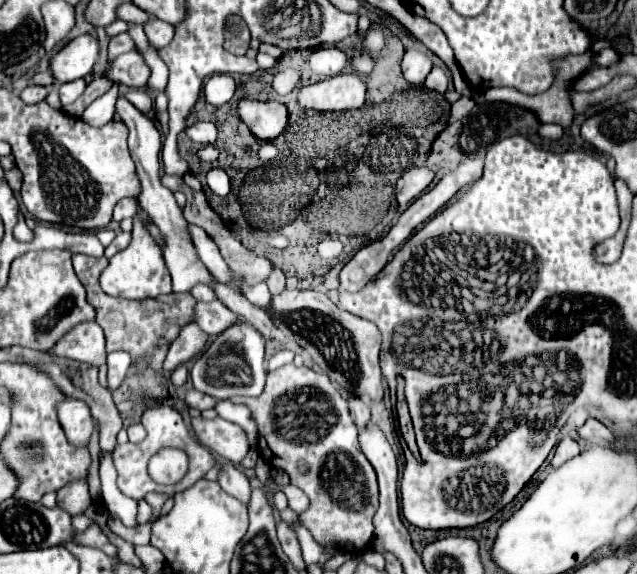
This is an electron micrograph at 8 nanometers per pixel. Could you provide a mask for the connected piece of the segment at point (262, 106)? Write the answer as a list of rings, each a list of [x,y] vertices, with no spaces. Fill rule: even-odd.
[[[242,98],[238,104],[238,116],[242,122],[262,140],[274,140],[282,134],[288,122],[284,104],[266,104],[252,98]]]

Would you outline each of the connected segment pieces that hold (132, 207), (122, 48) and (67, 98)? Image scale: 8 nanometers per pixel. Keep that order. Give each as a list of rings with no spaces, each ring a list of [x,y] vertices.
[[[124,198],[114,208],[114,220],[116,222],[120,222],[122,218],[128,218],[128,216],[134,216],[134,214],[136,214],[136,200],[134,198]]]
[[[118,34],[118,36],[110,38],[110,44],[108,44],[110,60],[116,58],[118,54],[122,54],[122,52],[132,52],[134,48],[136,48],[136,44],[134,44],[134,40],[128,34]]]
[[[80,78],[80,80],[72,80],[72,82],[66,82],[66,84],[60,84],[60,100],[62,104],[72,104],[86,88],[86,82]]]

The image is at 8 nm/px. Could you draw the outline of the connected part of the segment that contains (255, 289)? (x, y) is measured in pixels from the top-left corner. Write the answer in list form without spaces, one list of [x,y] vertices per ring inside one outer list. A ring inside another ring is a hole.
[[[264,282],[252,286],[250,290],[244,290],[244,292],[246,292],[244,296],[246,296],[246,300],[248,300],[250,304],[254,304],[256,308],[262,308],[262,310],[268,312],[268,306],[270,306],[272,294],[270,294],[270,290],[268,290],[268,286],[266,286]]]

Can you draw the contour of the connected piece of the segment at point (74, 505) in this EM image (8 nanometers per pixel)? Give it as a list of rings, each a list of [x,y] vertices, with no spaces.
[[[76,480],[56,492],[56,506],[68,510],[70,516],[84,514],[90,504],[92,500],[88,494],[88,484],[84,480]]]

